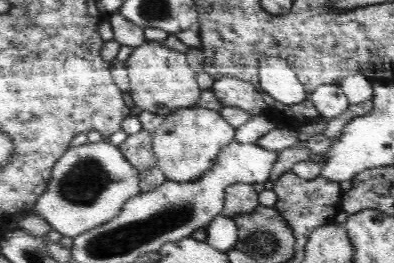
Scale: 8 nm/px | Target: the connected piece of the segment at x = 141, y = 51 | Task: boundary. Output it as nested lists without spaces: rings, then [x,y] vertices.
[[[147,41],[134,49],[132,55],[122,63],[129,76],[130,94],[135,105],[142,111],[149,111],[163,117],[178,109],[198,106],[202,89],[194,72],[188,64],[186,53],[173,51],[157,41]]]

